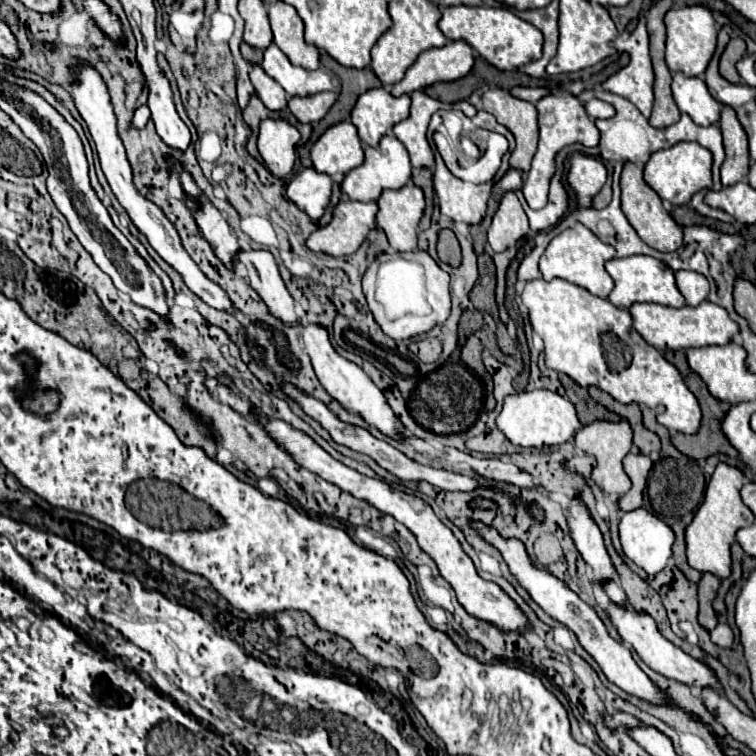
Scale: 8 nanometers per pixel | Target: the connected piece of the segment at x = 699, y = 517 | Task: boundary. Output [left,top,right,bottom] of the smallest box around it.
[686,463,754,579]

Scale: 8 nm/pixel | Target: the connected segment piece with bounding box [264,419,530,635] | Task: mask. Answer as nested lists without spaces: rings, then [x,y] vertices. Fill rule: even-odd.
[[[270,419],[264,429],[266,429],[266,433],[268,433],[272,439],[276,439],[276,443],[278,443],[280,447],[284,447],[290,455],[294,455],[294,459],[298,459],[298,463],[300,463],[302,467],[306,467],[308,471],[320,475],[322,479],[330,481],[332,485],[340,487],[342,491],[354,495],[356,499],[366,501],[368,505],[376,507],[378,511],[382,511],[382,513],[386,513],[386,515],[392,515],[398,523],[406,525],[406,527],[414,533],[420,549],[422,549],[424,553],[428,553],[428,555],[436,561],[440,575],[450,583],[450,587],[454,589],[454,593],[456,593],[456,597],[458,597],[458,603],[460,603],[472,617],[476,617],[476,619],[480,619],[480,621],[484,621],[484,623],[490,623],[490,625],[494,625],[494,627],[498,627],[500,631],[506,631],[506,633],[512,633],[512,631],[514,631],[514,633],[520,633],[520,635],[526,635],[526,633],[530,631],[530,621],[528,621],[528,617],[522,613],[522,609],[520,609],[496,583],[484,581],[484,579],[476,573],[472,559],[462,551],[462,547],[460,547],[458,539],[454,537],[454,533],[434,515],[432,507],[430,507],[426,501],[422,501],[420,497],[408,495],[408,493],[404,493],[404,491],[398,491],[398,489],[390,487],[388,483],[384,483],[384,481],[380,481],[380,479],[370,479],[370,477],[366,477],[366,475],[362,475],[362,473],[346,467],[344,463],[332,459],[320,445],[316,445],[316,443],[314,443],[310,437],[306,437],[302,431],[296,431],[292,425],[288,425],[288,423],[280,421],[280,419]]]

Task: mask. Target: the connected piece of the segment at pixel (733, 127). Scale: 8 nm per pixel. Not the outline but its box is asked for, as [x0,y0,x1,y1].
[718,105,750,187]

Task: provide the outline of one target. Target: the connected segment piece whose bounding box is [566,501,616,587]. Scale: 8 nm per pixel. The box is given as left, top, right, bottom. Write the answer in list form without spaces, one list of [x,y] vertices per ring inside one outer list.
[[[572,501],[566,513],[574,545],[582,553],[584,561],[594,569],[594,583],[600,587],[602,581],[614,579],[614,567],[606,553],[602,533],[596,523],[590,519],[588,509],[580,501]]]

